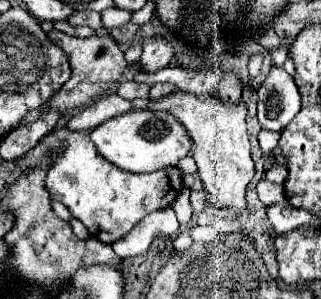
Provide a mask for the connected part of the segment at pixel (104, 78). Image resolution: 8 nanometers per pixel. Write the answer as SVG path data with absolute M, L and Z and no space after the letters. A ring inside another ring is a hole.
M52 31L50 37L62 45L62 49L68 53L70 57L70 69L72 69L72 77L64 83L64 87L50 99L48 107L44 111L38 111L38 113L30 113L30 117L26 117L26 121L22 123L30 123L30 121L36 121L42 113L48 113L48 111L60 111L60 113L68 113L68 111L74 111L82 105L88 105L90 101L98 99L100 95L108 93L110 89L116 87L116 81L120 79L120 75L124 73L124 69L128 67L126 59L124 59L124 51L118 47L118 41L114 41L112 35L104 35L104 37L98 37L98 35L92 35L92 37L86 37L86 39L78 39L78 37L72 37L72 35L66 35L62 31Z

